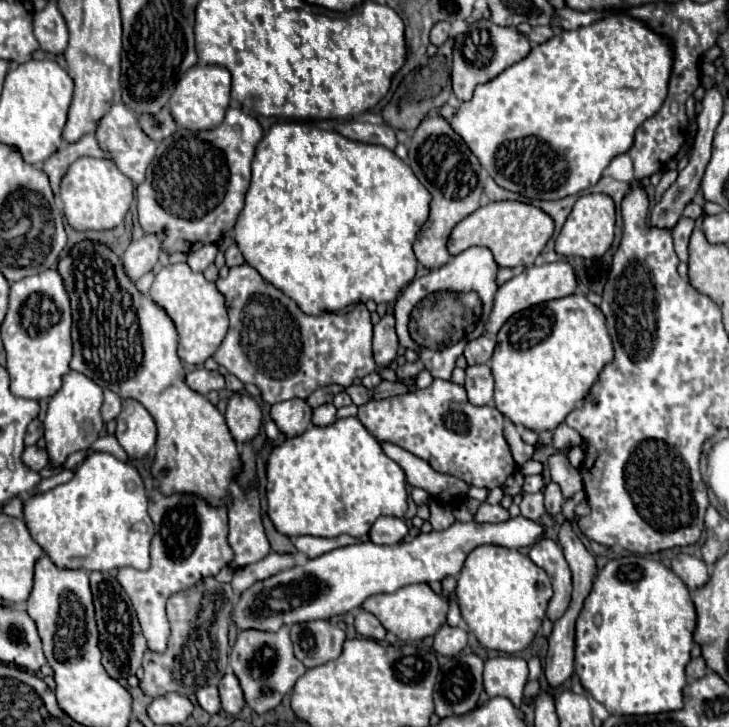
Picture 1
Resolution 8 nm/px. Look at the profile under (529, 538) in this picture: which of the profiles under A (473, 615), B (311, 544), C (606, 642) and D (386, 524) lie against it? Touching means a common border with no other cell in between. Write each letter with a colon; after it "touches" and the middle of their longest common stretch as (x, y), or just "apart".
A: touches (482, 545)
B: touches (327, 551)
C: apart
D: touches (387, 545)

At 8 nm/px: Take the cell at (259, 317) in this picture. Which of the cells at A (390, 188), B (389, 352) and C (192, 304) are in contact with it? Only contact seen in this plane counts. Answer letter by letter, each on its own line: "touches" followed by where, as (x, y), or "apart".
A: touches (293, 299)
B: touches (372, 349)
C: touches (226, 314)

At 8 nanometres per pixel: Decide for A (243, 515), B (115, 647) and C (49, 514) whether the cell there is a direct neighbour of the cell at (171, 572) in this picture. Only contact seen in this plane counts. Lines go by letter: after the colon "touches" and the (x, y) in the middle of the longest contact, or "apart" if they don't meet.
A: touches (226, 536)
B: touches (134, 610)
C: touches (150, 540)

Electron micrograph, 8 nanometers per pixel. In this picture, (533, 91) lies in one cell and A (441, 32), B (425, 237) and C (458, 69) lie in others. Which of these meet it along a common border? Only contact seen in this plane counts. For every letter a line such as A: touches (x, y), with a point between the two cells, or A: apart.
A: apart
B: touches (469, 148)
C: touches (496, 75)

